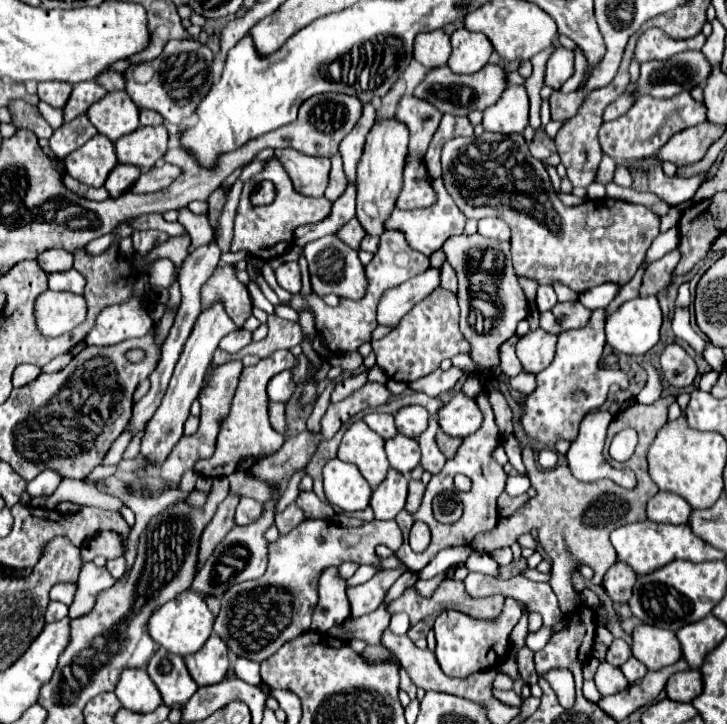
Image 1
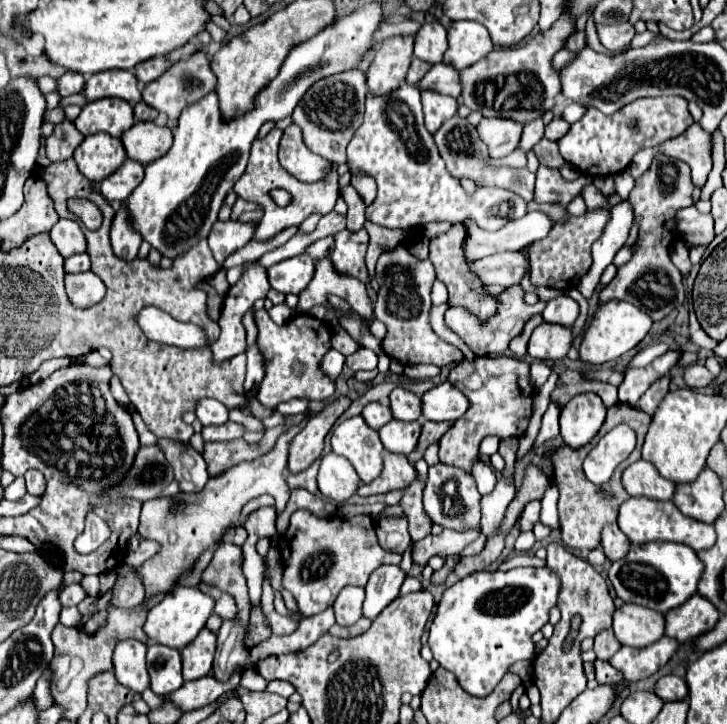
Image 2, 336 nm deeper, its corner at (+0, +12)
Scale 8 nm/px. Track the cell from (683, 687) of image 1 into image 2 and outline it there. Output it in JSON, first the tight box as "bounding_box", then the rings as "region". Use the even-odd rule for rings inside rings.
{"bounding_box":[654,674,688,702],"region":[[[668,674],[668,676],[662,676],[662,678],[656,682],[654,694],[656,694],[662,702],[686,700],[686,696],[688,696],[688,686],[686,686],[684,678],[680,678],[680,676],[676,676],[676,674]]]}

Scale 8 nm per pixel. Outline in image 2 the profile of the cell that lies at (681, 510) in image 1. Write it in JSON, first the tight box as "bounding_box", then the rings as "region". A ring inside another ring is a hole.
{"bounding_box":[622,460,674,500],"region":[[[638,460],[622,474],[622,484],[630,496],[646,496],[654,500],[672,500],[674,482],[660,476],[652,462]]]}

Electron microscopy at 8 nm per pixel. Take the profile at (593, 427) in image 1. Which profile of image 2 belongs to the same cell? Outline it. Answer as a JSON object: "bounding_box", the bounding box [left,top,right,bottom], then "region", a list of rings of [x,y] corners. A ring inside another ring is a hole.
{"bounding_box":[560,392,606,448],"region":[[[588,392],[574,396],[560,412],[560,436],[572,448],[588,444],[602,428],[606,408],[600,396]]]}

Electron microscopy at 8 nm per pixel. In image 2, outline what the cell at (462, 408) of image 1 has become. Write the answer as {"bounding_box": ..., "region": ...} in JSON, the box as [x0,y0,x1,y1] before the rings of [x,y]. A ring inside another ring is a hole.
{"bounding_box":[422,382,468,422],"region":[[[442,382],[422,396],[422,416],[434,422],[454,422],[468,410],[468,398],[450,382]]]}

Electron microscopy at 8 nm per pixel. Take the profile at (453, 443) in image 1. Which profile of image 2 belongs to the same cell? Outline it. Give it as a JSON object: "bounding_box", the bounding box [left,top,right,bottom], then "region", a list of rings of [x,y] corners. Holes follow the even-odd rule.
{"bounding_box":[407,420,452,465],"region":[[[426,420],[426,422],[422,424],[422,436],[420,436],[420,440],[418,440],[416,450],[407,456],[408,462],[412,465],[416,464],[416,462],[424,456],[426,448],[428,448],[430,444],[438,442],[440,438],[442,438],[442,434],[448,432],[450,426],[452,426],[450,422],[428,422],[428,420]]]}

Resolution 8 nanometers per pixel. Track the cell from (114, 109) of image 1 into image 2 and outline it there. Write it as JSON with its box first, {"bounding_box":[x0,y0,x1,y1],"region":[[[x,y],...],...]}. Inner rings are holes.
{"bounding_box":[74,100,134,136],"region":[[[94,100],[88,102],[80,116],[74,120],[74,126],[84,134],[96,134],[96,132],[106,132],[110,136],[122,136],[124,130],[132,128],[134,116],[132,116],[132,106],[124,100]]]}

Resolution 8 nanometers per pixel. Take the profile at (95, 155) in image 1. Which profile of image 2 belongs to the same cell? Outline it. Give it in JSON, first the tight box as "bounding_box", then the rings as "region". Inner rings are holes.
{"bounding_box":[74,132,126,184],"region":[[[98,132],[84,138],[84,142],[74,152],[74,160],[78,164],[78,170],[90,182],[98,184],[122,166],[122,162],[126,160],[126,150],[120,138]]]}

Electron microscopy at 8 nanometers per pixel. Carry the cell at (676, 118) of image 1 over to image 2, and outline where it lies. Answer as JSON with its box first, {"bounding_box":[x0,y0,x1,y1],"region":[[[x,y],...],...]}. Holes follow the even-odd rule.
{"bounding_box":[558,96,694,178],"region":[[[682,96],[638,98],[610,116],[588,106],[586,114],[570,126],[558,146],[564,160],[568,160],[580,174],[590,178],[610,176],[626,170],[638,150],[680,136],[692,122],[694,120],[688,112],[688,102]]]}

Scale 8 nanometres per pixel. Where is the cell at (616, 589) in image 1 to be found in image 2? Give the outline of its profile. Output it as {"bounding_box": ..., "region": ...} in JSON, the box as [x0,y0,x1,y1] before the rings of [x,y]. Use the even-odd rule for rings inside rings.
{"bounding_box":[600,524,630,560],"region":[[[606,524],[602,530],[602,540],[600,540],[600,548],[604,550],[608,560],[618,560],[624,558],[630,550],[630,540],[628,536],[618,528],[618,524]]]}

